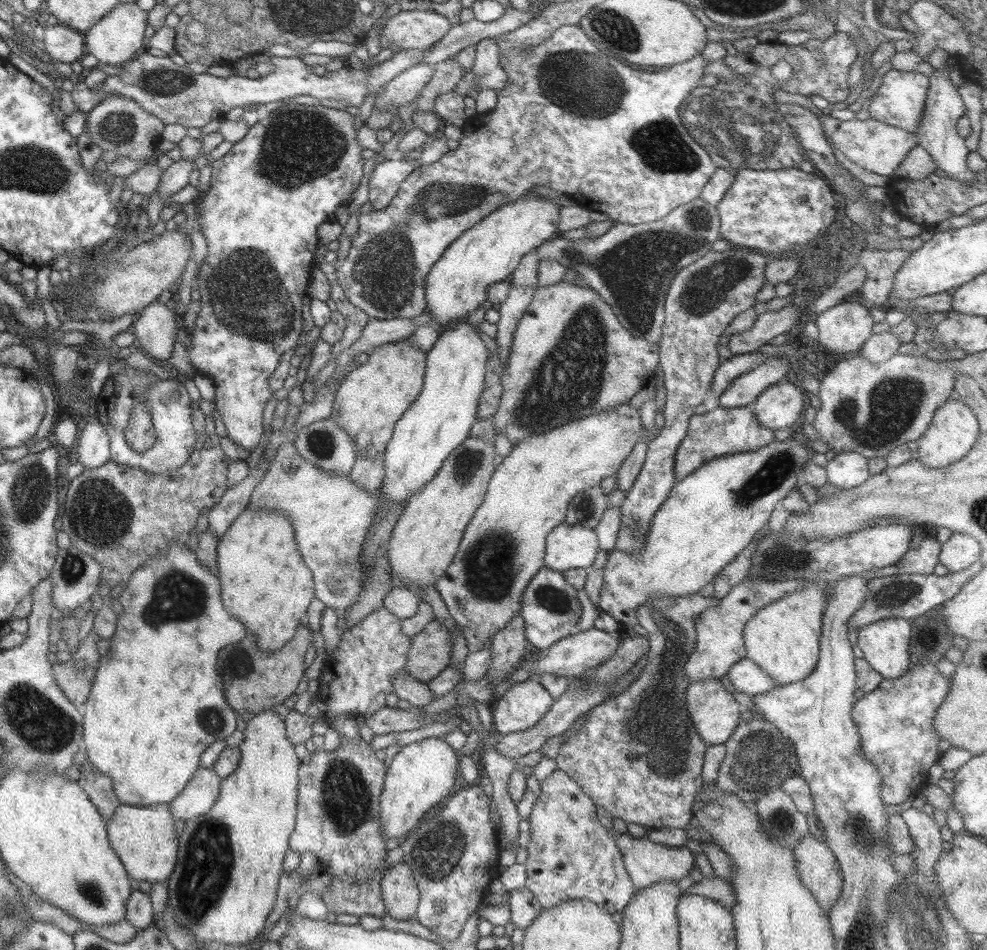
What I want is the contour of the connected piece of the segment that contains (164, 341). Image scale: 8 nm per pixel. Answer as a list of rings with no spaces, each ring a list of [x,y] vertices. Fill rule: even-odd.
[[[151,302],[138,312],[139,317],[131,324],[129,331],[139,342],[140,350],[147,357],[167,360],[171,356],[177,331],[173,310],[164,302]]]

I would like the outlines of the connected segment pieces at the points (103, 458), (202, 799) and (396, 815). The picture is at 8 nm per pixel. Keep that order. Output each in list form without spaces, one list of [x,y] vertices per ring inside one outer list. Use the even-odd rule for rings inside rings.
[[[96,417],[86,419],[77,436],[77,462],[83,469],[93,469],[109,460],[108,436],[105,425]]]
[[[199,767],[168,804],[173,820],[189,821],[209,811],[219,794],[221,779],[211,768]]]
[[[441,737],[424,738],[401,746],[390,759],[379,795],[378,819],[383,842],[388,838],[403,840],[405,834],[415,828],[419,818],[449,794],[455,784],[459,753],[455,752]]]

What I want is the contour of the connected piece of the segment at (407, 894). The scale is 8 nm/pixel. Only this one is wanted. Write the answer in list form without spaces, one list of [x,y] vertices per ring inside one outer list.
[[[399,862],[389,865],[379,882],[384,911],[395,920],[413,921],[419,902],[413,873]]]

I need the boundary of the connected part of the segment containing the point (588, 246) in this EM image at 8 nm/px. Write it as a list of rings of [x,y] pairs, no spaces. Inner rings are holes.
[[[697,197],[673,208],[663,218],[653,222],[636,225],[615,223],[600,236],[583,241],[567,241],[557,234],[540,244],[536,250],[539,259],[547,258],[555,260],[561,266],[569,266],[585,287],[597,293],[599,298],[611,307],[619,324],[628,330],[629,334],[649,343],[657,343],[664,321],[664,296],[675,273],[711,251],[713,242],[719,238],[719,216],[716,208]]]

